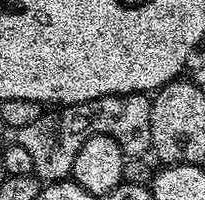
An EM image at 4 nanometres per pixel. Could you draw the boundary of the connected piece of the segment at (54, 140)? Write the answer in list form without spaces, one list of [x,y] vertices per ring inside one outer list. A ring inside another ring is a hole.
[[[140,92],[101,96],[79,104],[63,104],[43,111],[36,122],[17,129],[16,143],[28,150],[32,157],[34,175],[43,182],[65,180],[73,173],[80,146],[93,136],[107,136],[118,143],[127,157],[145,157],[151,151],[152,110],[151,97]]]

